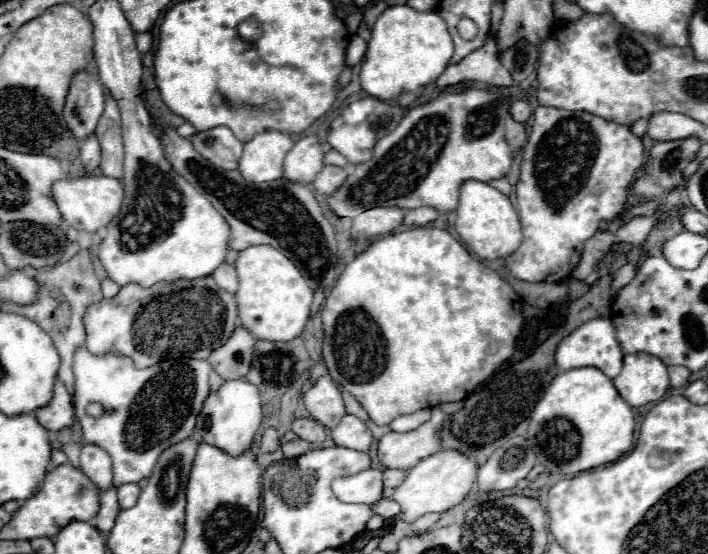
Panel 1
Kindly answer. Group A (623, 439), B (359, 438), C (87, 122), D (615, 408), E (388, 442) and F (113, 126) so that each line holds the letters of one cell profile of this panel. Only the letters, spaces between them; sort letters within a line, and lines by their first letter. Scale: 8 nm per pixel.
A D
B
C
E
F

